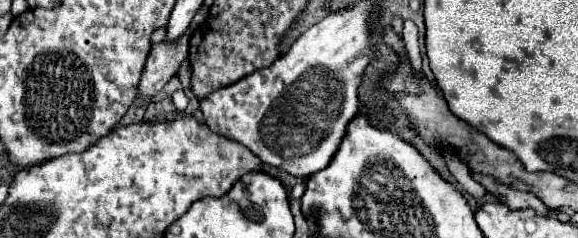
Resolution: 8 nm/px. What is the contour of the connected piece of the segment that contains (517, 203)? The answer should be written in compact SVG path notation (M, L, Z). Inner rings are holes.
M473 174L473 178L477 182L481 182L491 194L495 194L503 204L507 204L511 210L525 210L525 208L531 208L535 210L537 214L541 216L557 216L559 212L557 210L551 210L547 208L535 194L531 192L521 192L521 190L515 190L515 188L509 188L509 186L503 186L499 182L495 182L493 178L489 176L481 176L481 174Z

